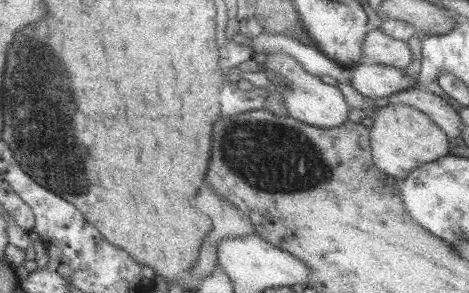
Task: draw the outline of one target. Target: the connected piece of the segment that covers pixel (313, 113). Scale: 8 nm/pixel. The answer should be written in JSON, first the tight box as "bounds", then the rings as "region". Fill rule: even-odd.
{"bounds":[265,52,349,128],"region":[[[266,52],[265,66],[284,77],[284,90],[280,92],[286,107],[286,115],[292,119],[318,128],[336,127],[348,119],[349,107],[342,92],[336,86],[323,83],[318,76],[307,73],[296,58],[284,52]]]}

